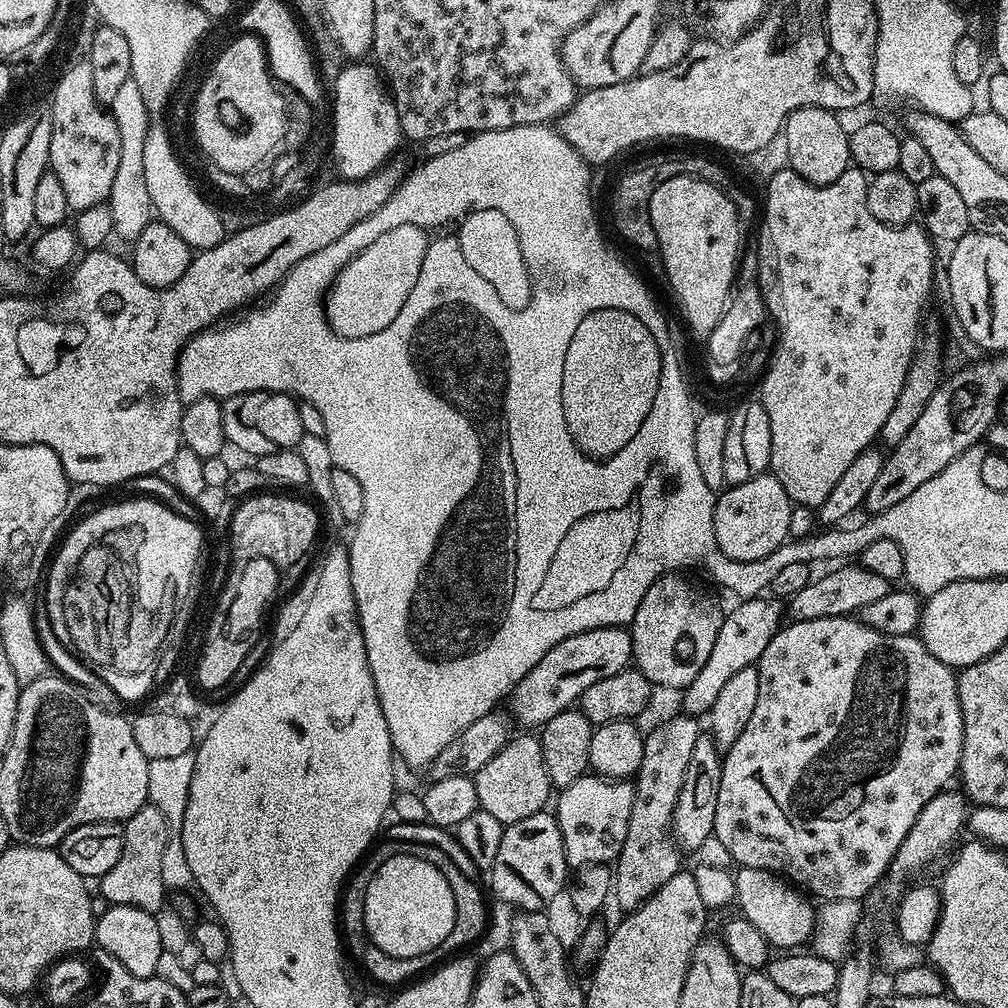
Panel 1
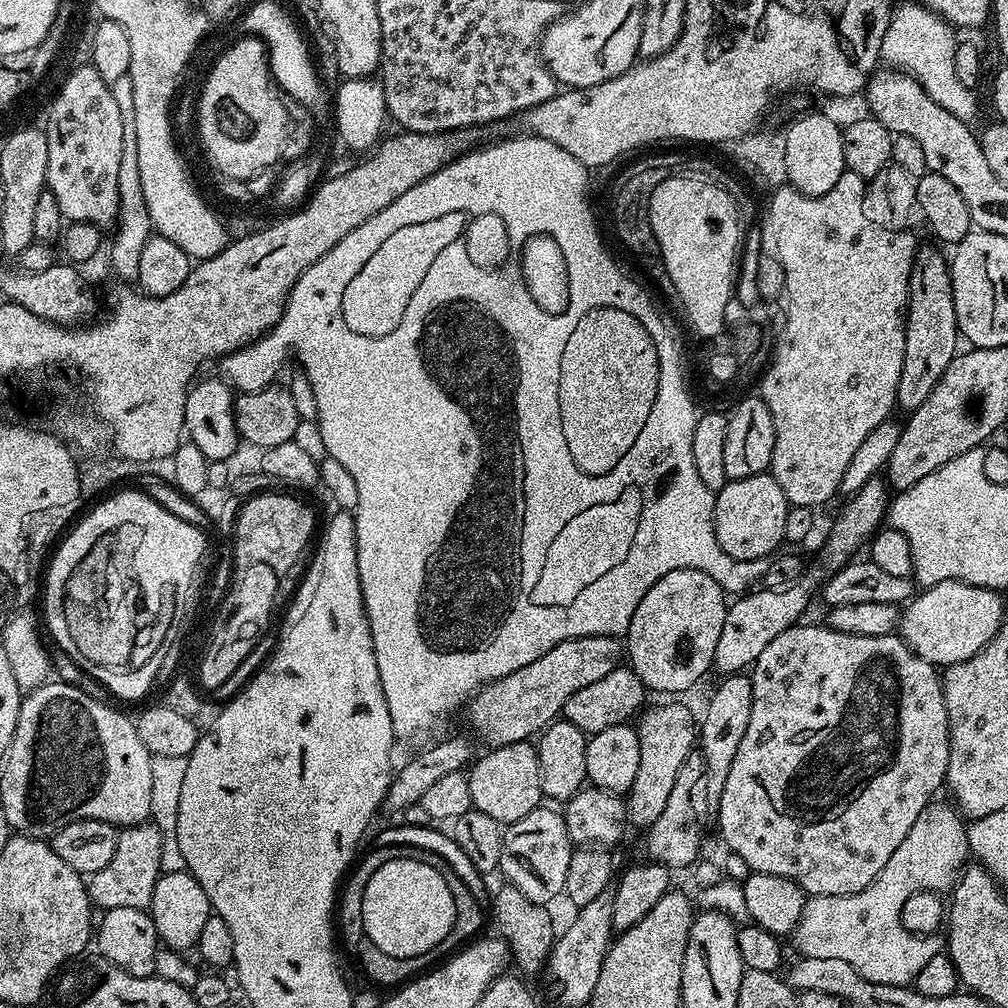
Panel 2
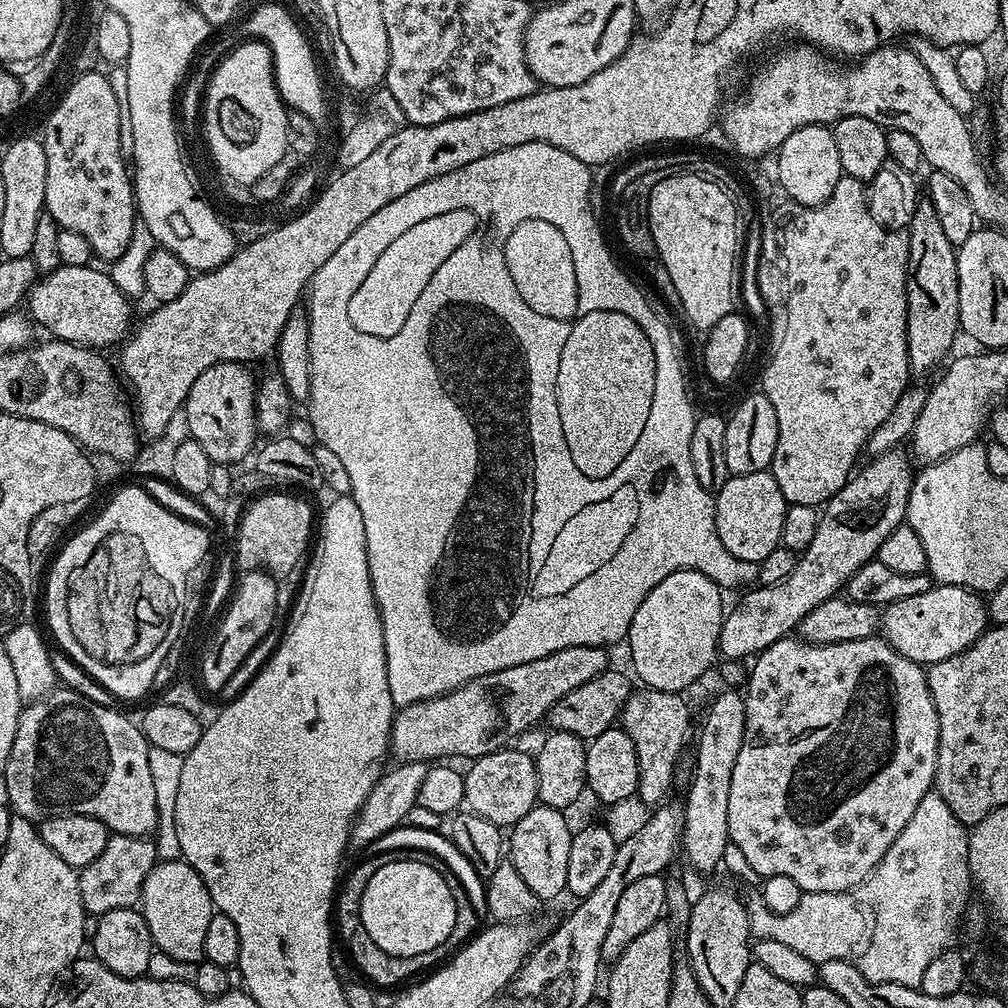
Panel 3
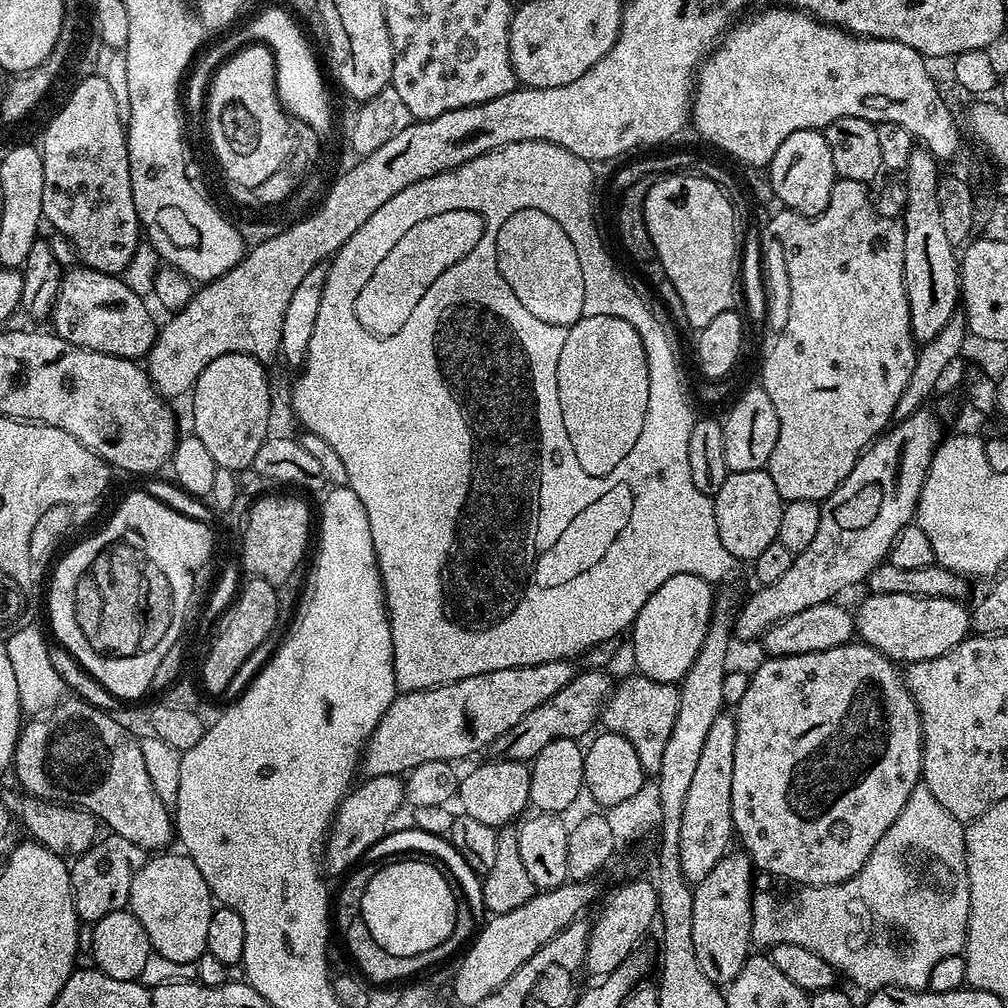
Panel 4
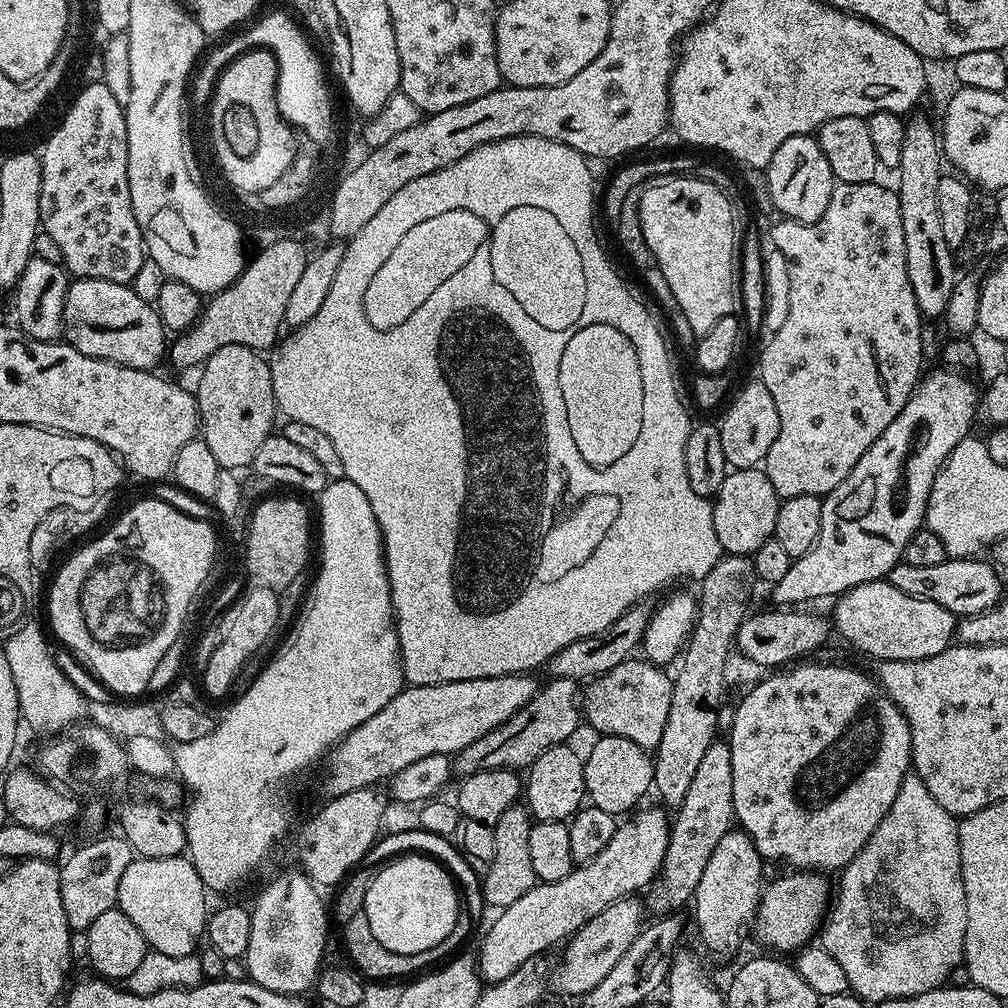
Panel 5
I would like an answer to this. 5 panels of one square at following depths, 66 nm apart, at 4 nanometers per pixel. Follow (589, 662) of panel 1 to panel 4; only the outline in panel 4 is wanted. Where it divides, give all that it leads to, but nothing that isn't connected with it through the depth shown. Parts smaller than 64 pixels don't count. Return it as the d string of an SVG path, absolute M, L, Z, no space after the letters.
M555 660L534 666L522 666L510 670L494 670L490 674L474 674L470 678L455 680L449 684L440 684L437 688L423 688L413 692L400 692L396 699L390 702L386 714L374 726L368 736L362 753L362 772L370 776L403 777L412 769L422 766L422 762L438 762L447 760L457 762L472 756L475 752L491 749L493 742L502 738L506 730L518 726L534 706L542 706L546 698L554 698L562 686L566 686L578 675L577 669L572 669L573 661Z

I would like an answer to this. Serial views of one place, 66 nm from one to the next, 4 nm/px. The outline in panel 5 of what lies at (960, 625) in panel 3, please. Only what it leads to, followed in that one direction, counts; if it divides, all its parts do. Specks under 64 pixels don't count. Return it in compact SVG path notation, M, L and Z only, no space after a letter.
M886 578L854 586L835 601L836 609L830 612L835 631L849 640L860 652L882 660L917 660L930 658L953 643L957 617L950 610L938 606L938 602L926 602L926 598L910 598L902 594Z

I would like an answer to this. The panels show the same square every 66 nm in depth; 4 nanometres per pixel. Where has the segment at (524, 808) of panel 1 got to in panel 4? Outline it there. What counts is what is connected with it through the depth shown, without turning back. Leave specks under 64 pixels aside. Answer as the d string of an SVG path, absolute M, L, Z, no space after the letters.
M492 758L489 761L489 764L480 764L462 776L458 784L459 811L477 822L486 822L486 826L499 830L525 815L524 807L527 809L530 804L532 770L523 760Z

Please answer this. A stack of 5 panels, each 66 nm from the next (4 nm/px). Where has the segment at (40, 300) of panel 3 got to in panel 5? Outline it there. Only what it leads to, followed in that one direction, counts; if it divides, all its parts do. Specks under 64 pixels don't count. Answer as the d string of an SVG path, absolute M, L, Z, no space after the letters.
M76 278L69 283L63 339L82 354L151 372L159 369L160 359L163 356L165 359L169 351L170 340L167 338L155 307L143 301L132 286L106 282L102 278Z

